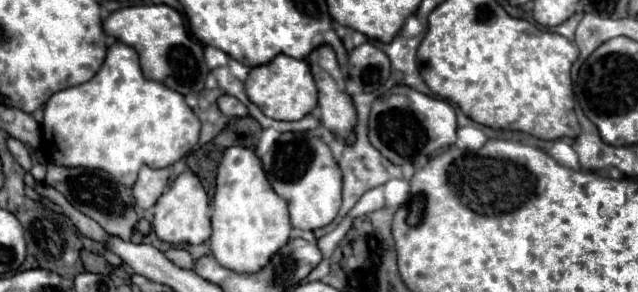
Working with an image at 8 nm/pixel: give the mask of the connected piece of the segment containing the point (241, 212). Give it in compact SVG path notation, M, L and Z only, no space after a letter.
M230 147L226 149L216 177L216 195L212 205L212 235L210 249L214 259L236 273L256 273L272 255L290 239L292 225L288 221L288 205L268 189L260 159L252 149Z

